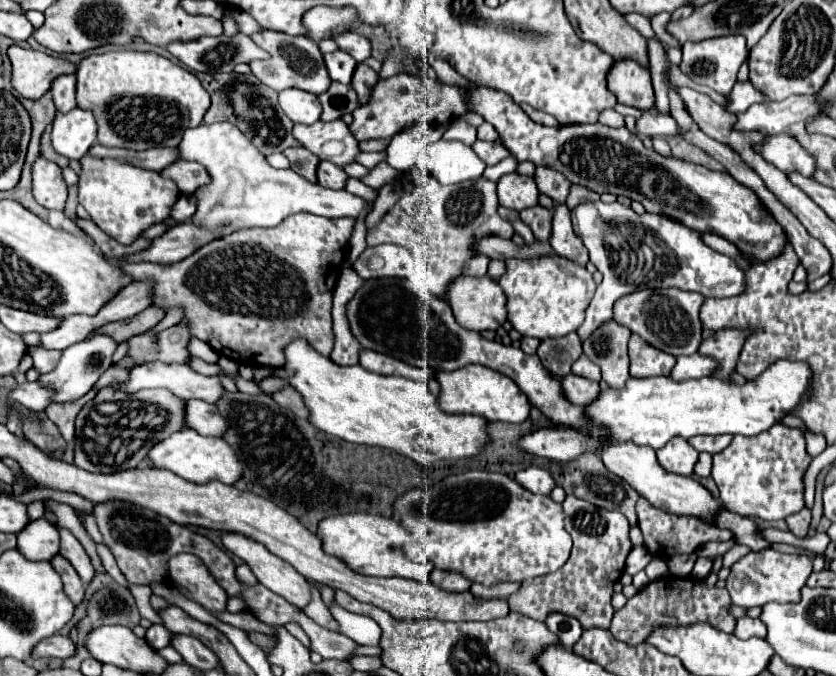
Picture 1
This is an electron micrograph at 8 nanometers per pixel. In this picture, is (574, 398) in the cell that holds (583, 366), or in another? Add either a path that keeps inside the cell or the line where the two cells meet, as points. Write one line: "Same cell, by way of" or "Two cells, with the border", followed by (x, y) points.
Two cells, with the border (571, 372), (574, 373), (574, 375), (579, 375), (580, 377), (588, 378), (599, 382)

